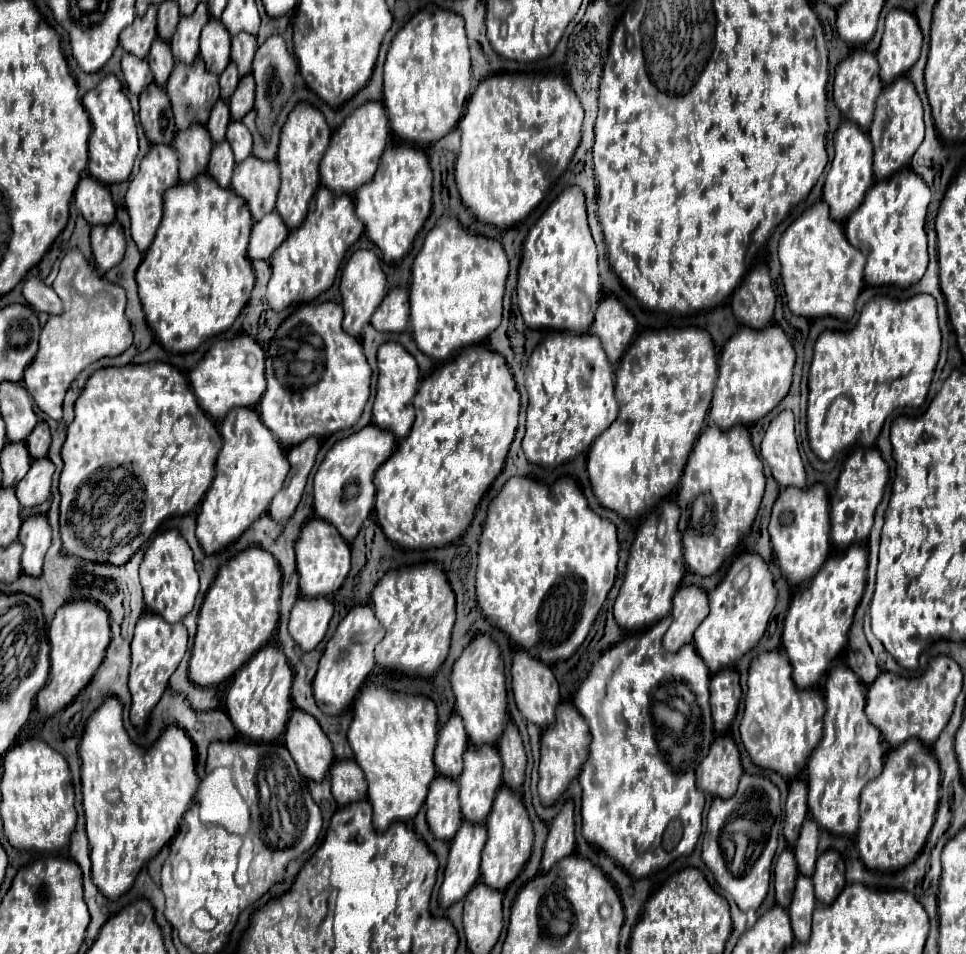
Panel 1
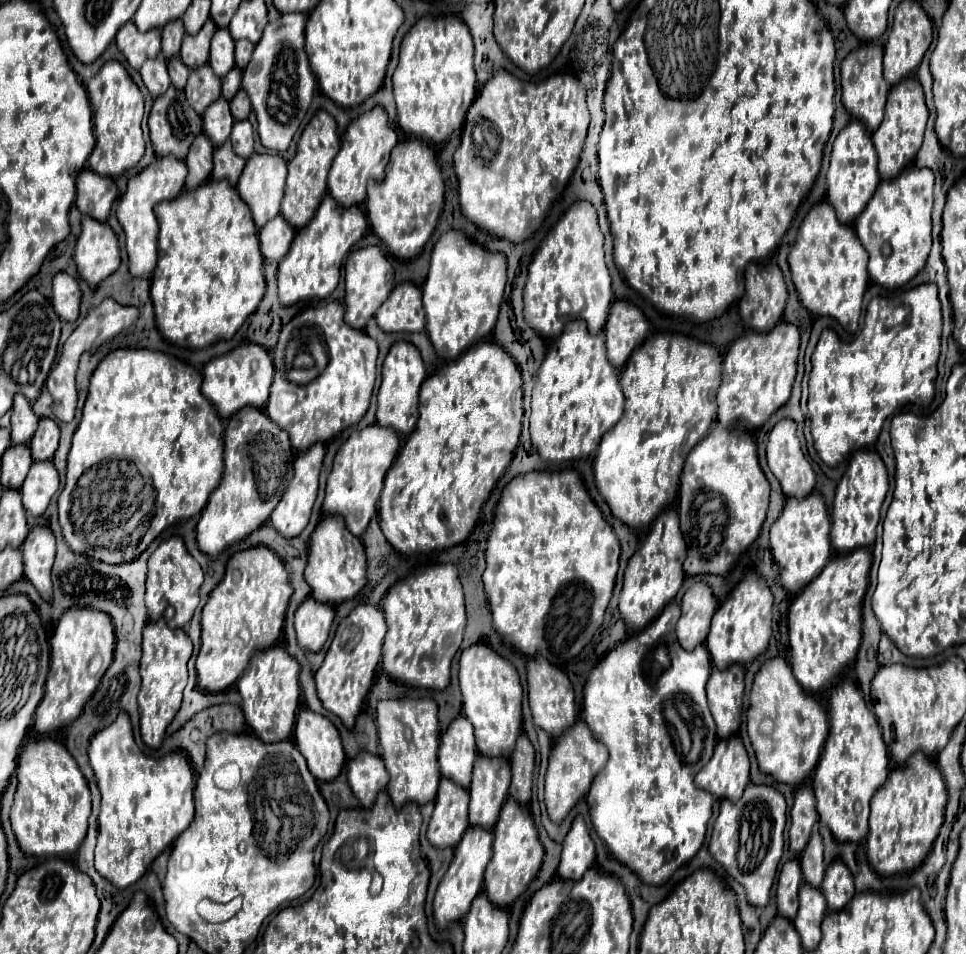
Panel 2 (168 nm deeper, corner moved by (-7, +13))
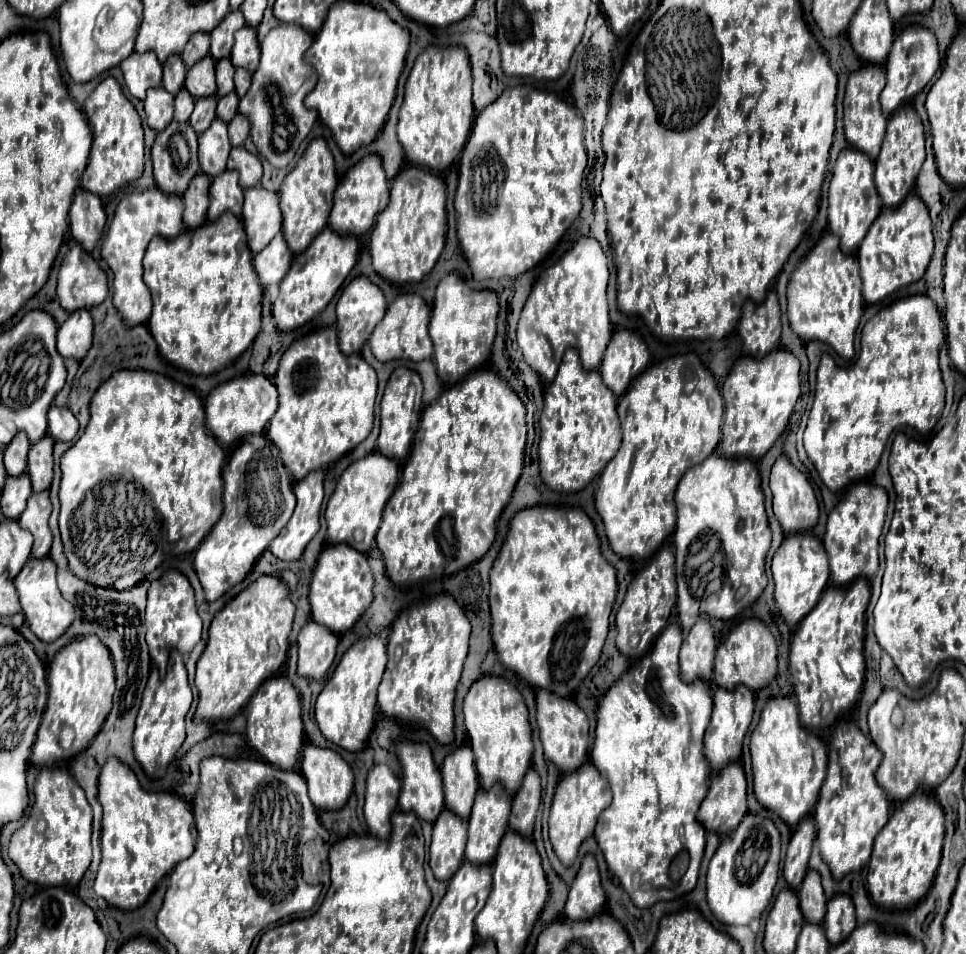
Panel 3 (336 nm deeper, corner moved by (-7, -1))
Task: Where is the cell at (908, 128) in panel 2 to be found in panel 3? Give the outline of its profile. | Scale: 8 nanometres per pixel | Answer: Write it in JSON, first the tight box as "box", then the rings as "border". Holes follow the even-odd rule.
{"box":[875,105,925,207],"border":[[[903,105],[889,117],[883,149],[875,161],[875,187],[883,201],[883,207],[899,205],[915,189],[915,179],[919,175],[923,161],[925,161],[925,137],[921,117],[913,109],[913,105]]]}

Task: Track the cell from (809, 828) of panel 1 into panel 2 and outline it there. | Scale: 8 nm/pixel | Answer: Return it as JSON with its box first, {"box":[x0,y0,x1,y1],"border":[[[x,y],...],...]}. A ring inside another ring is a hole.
{"box":[801,831,825,887],"border":[[[819,831],[811,835],[805,851],[801,853],[801,869],[809,885],[815,885],[815,887],[821,885],[825,875],[825,861],[823,861],[823,841]]]}

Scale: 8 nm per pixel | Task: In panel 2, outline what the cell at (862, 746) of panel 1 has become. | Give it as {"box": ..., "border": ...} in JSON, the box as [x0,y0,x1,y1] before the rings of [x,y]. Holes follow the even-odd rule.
{"box":[813,679,889,841],"border":[[[843,679],[831,691],[829,717],[831,733],[815,767],[813,779],[819,823],[827,825],[837,841],[859,841],[867,835],[869,801],[875,789],[879,789],[889,775],[887,743],[883,741],[877,717],[871,713],[861,689],[851,679]],[[855,801],[861,803],[861,813],[855,813]]]}

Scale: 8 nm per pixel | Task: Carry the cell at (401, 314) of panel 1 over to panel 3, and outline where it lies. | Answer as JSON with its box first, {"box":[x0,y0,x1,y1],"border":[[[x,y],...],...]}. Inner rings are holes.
{"box":[369,293,433,361],"border":[[[415,293],[399,295],[389,307],[383,321],[375,327],[369,345],[377,361],[393,361],[393,359],[411,359],[411,361],[425,361],[433,355],[433,343],[429,337],[429,319],[431,307],[423,301],[423,297]]]}

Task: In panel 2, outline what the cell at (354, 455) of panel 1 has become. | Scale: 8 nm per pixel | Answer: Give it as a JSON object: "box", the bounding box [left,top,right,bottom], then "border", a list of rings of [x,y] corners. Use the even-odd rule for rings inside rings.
{"box":[323,423,399,537],"border":[[[375,423],[365,429],[353,431],[335,455],[333,469],[327,479],[323,511],[327,515],[341,515],[345,519],[347,529],[355,533],[355,537],[359,537],[365,531],[371,517],[377,513],[377,501],[383,489],[383,479],[391,463],[395,461],[397,451],[399,435],[395,433],[395,429],[383,429]]]}

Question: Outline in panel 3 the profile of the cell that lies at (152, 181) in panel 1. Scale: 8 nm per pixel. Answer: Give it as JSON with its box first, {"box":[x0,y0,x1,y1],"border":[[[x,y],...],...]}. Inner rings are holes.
{"box":[101,187,183,327],"border":[[[159,187],[129,193],[115,209],[115,217],[107,227],[101,243],[101,259],[113,273],[113,307],[123,319],[125,327],[145,325],[151,315],[151,297],[143,283],[143,255],[153,237],[173,239],[183,231],[183,199],[177,195],[165,195]]]}

